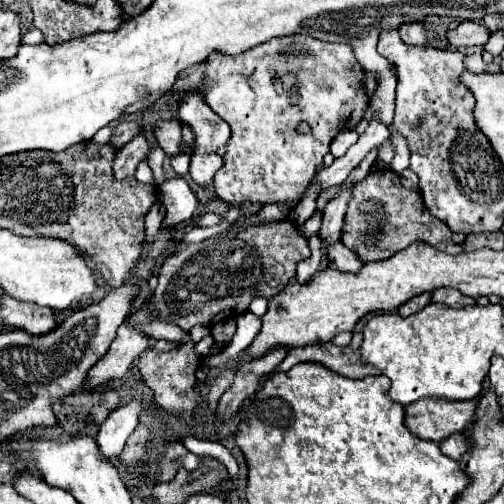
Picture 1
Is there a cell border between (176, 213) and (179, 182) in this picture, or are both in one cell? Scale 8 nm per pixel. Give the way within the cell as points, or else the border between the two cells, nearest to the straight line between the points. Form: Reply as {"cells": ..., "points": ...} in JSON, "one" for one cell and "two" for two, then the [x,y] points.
{"cells":"one","points":[[180,198]]}

